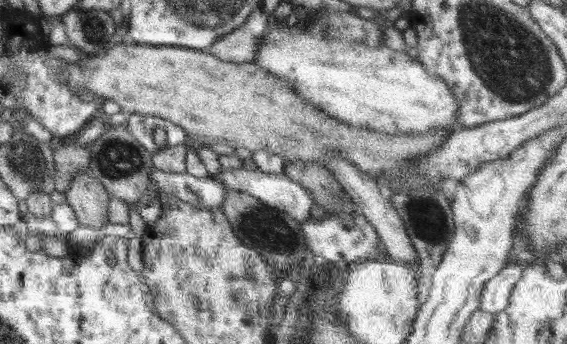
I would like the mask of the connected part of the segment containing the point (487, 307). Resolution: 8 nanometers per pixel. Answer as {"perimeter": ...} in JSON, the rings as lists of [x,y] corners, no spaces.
{"perimeter":[[[508,263],[496,277],[492,277],[484,285],[479,309],[494,315],[505,311],[506,307],[508,307],[514,285],[522,279],[522,275],[522,265]]]}

